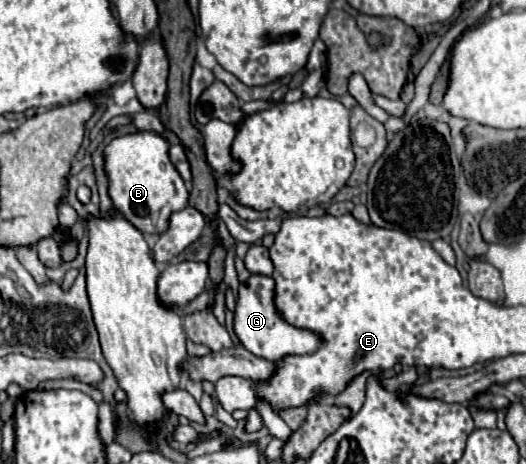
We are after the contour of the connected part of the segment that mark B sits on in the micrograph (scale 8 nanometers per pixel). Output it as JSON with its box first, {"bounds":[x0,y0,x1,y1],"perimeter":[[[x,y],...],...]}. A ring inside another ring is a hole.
{"bounds":[103,131,189,235],"perimeter":[[[135,131],[135,133],[125,133],[115,137],[109,145],[103,149],[103,159],[105,159],[105,175],[107,175],[107,193],[115,205],[115,209],[133,225],[137,227],[143,235],[161,235],[169,229],[169,217],[175,211],[181,211],[187,201],[189,201],[189,189],[185,187],[185,181],[177,173],[175,165],[169,161],[169,141],[155,133],[155,131]]]}

